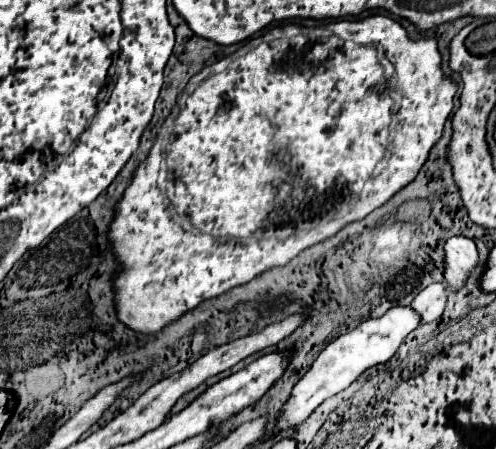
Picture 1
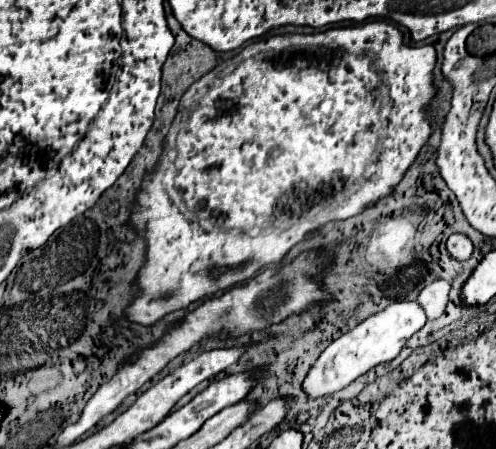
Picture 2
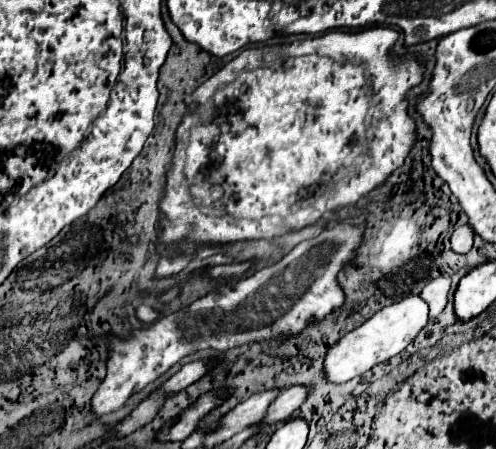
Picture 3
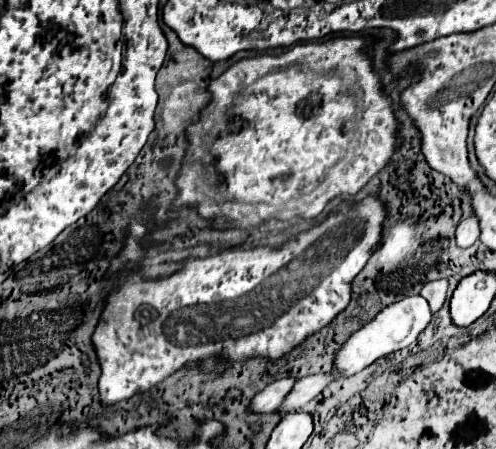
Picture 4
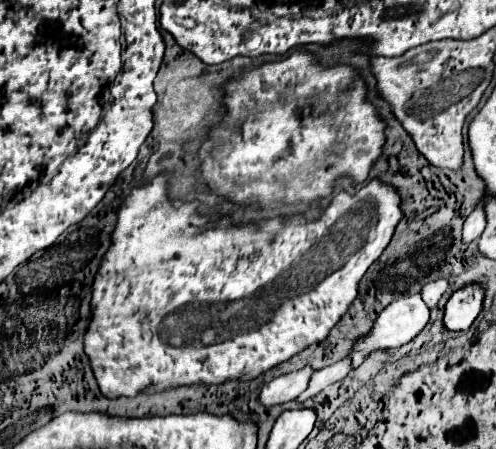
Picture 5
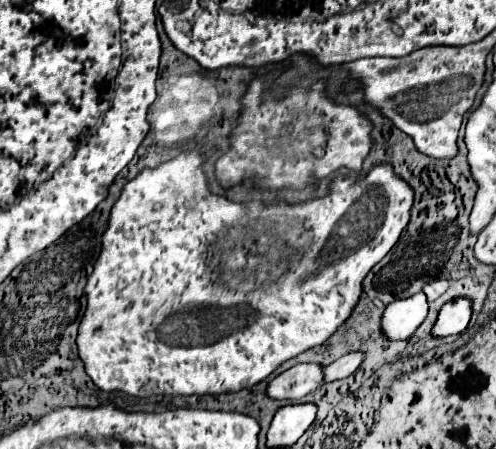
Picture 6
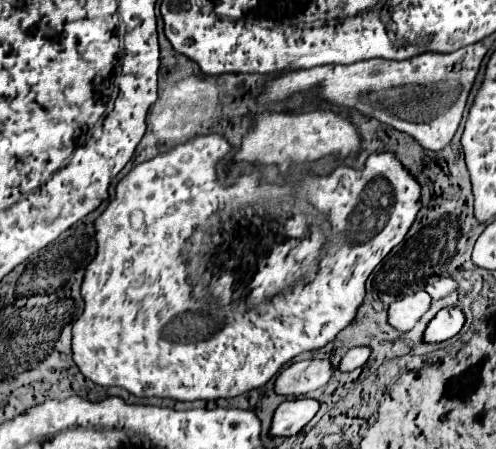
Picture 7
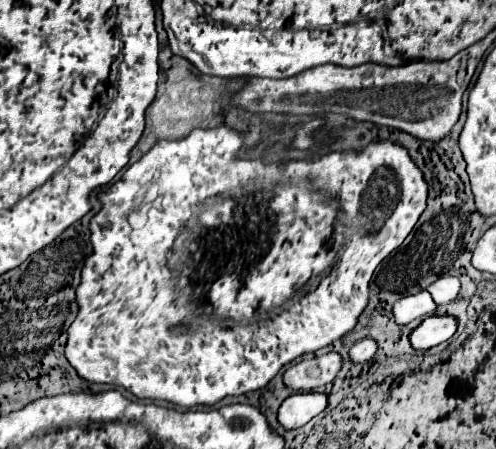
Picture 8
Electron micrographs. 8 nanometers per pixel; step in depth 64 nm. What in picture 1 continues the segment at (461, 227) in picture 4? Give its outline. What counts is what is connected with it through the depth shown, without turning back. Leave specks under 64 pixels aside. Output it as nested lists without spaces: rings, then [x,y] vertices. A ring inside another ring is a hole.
[[[454,236],[444,246],[444,288],[446,292],[458,292],[466,286],[470,274],[480,266],[478,248],[474,240],[466,236]]]

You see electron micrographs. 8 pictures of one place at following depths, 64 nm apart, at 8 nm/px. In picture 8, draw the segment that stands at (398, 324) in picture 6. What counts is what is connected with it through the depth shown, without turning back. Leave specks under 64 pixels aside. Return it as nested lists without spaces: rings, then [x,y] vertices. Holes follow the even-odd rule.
[[[426,290],[412,294],[412,296],[406,296],[406,298],[400,298],[392,308],[394,320],[400,326],[406,326],[416,318],[424,318],[424,316],[430,316],[434,312],[436,312],[436,302],[432,300],[430,292],[426,292]]]

